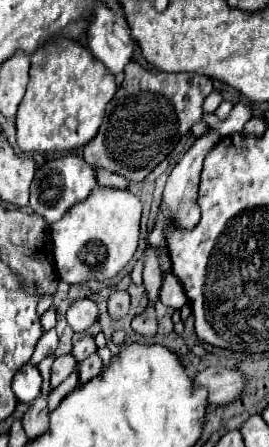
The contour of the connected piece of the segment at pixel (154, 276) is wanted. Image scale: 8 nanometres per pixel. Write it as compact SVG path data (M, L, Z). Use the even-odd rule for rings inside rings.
M147 256L145 260L145 272L143 272L143 286L149 298L149 306L155 306L157 298L159 298L159 288L161 288L161 272L159 272L159 264L155 260L155 256Z

